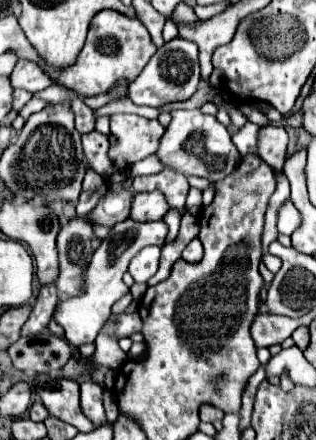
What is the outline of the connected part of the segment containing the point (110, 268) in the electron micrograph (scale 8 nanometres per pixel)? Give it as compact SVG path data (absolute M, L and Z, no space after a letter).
M128 218L120 224L116 224L110 230L110 234L100 242L98 250L92 256L90 266L82 274L82 280L84 280L82 294L68 298L68 300L62 300L58 304L58 308L54 310L54 320L64 328L66 340L74 348L80 348L82 344L90 344L90 342L96 340L98 328L102 328L102 324L110 318L112 304L130 292L128 286L122 284L122 274L128 270L130 260L144 246L150 246L150 244L162 246L166 232L168 232L168 228L162 220L160 222L134 222L134 220Z

